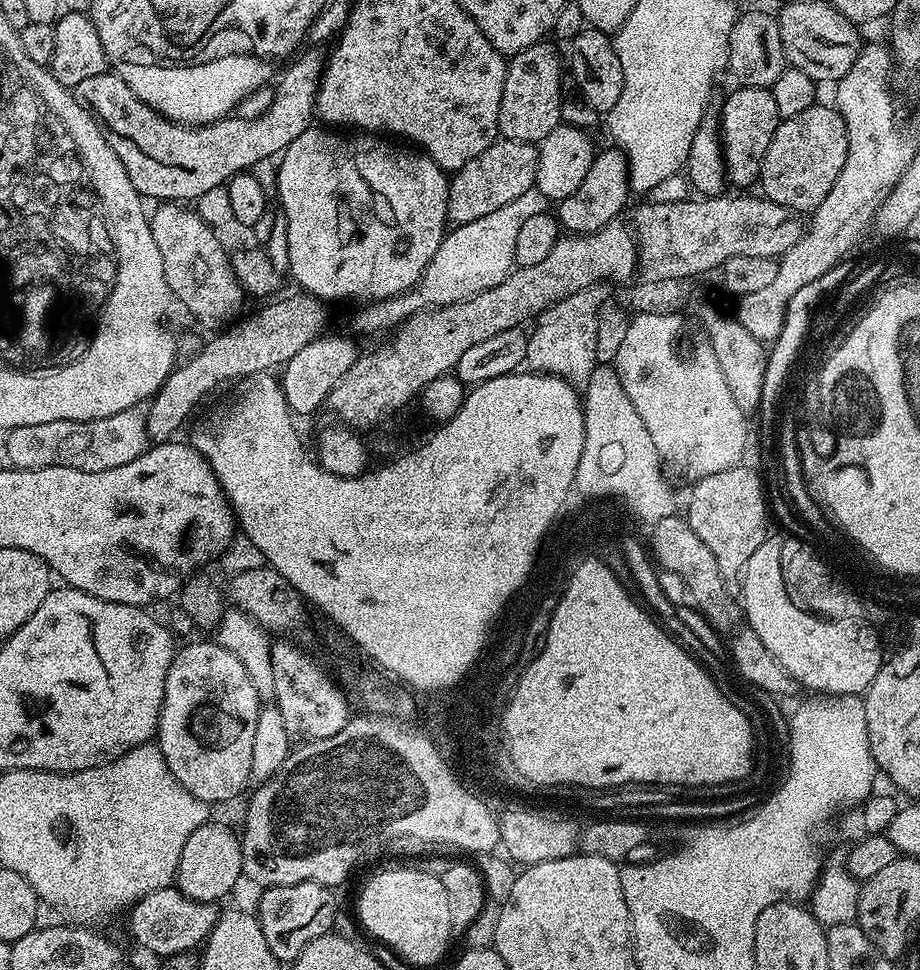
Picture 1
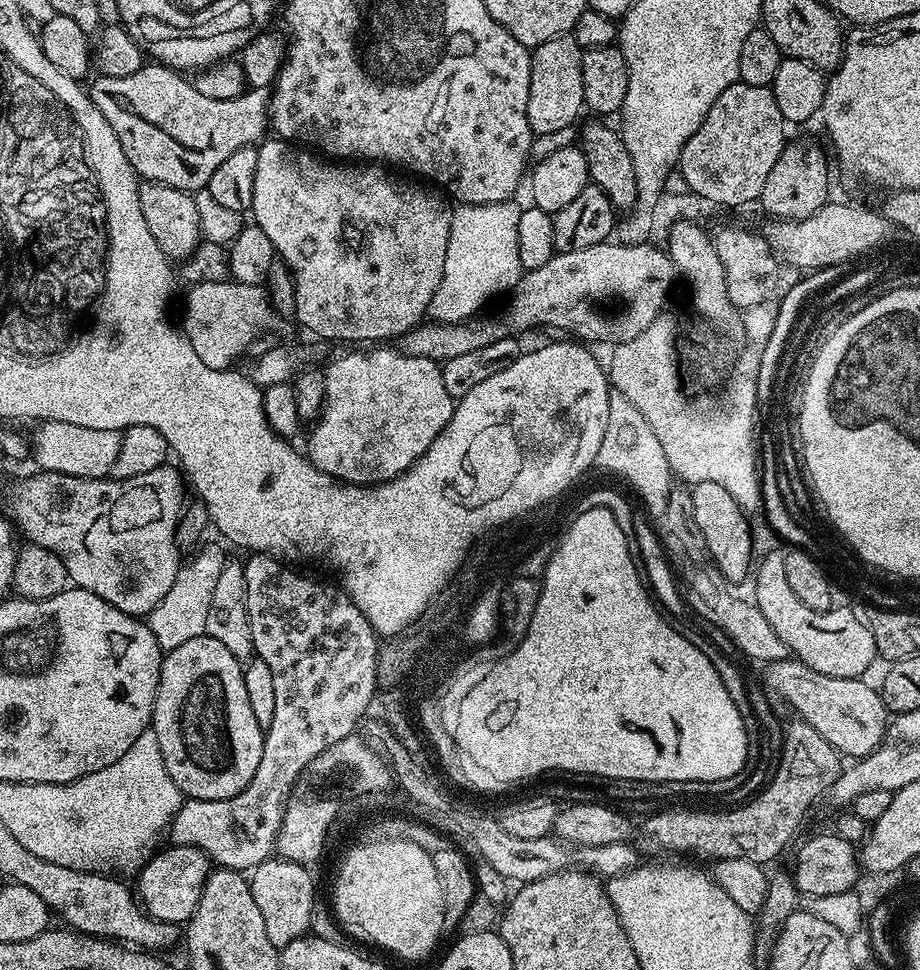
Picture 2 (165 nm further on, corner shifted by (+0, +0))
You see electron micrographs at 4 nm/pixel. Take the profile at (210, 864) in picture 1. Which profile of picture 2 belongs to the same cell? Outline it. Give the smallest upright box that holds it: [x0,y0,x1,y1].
[138,844,210,926]

